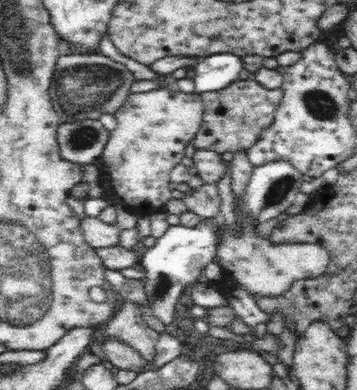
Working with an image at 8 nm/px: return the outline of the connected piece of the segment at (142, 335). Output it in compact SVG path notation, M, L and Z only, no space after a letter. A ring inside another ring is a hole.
M124 299L118 305L110 322L104 324L102 334L88 344L87 352L96 356L101 362L108 361L102 350L103 344L106 340L115 338L138 351L150 371L157 370L160 366L154 365L154 360L156 360L156 344L159 334L148 326L142 316L142 306Z

